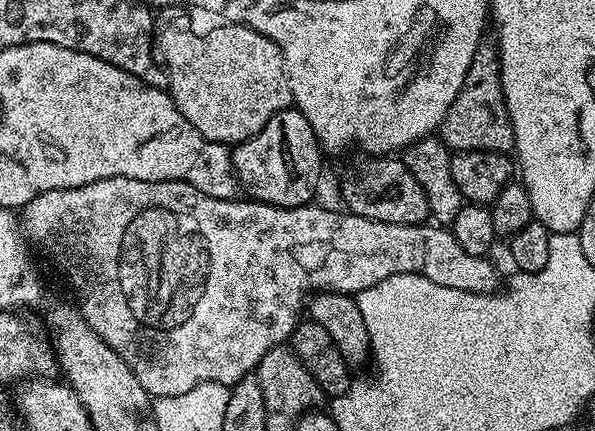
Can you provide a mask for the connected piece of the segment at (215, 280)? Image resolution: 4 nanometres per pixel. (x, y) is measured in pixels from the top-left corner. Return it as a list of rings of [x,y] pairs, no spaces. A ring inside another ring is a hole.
[[[126,177],[99,179],[95,183],[87,183],[74,189],[56,189],[40,193],[23,206],[19,221],[23,226],[24,236],[30,246],[38,245],[53,257],[53,261],[69,273],[69,285],[77,292],[76,304],[85,322],[100,333],[102,339],[131,367],[135,379],[139,379],[139,387],[147,391],[150,398],[183,395],[191,391],[191,387],[199,387],[199,383],[210,381],[232,387],[236,381],[250,376],[256,370],[259,359],[267,355],[269,349],[276,345],[284,345],[292,338],[294,329],[299,324],[303,313],[304,295],[319,293],[347,293],[356,295],[367,287],[375,287],[375,283],[383,283],[396,273],[414,273],[431,279],[431,283],[439,283],[439,287],[455,287],[459,291],[472,293],[491,293],[498,288],[497,269],[489,262],[488,256],[476,257],[467,255],[463,247],[455,239],[452,228],[442,227],[436,223],[423,225],[400,225],[399,223],[383,223],[375,219],[360,217],[348,211],[336,213],[333,209],[324,209],[318,203],[300,205],[294,209],[280,209],[277,205],[264,205],[252,199],[215,199],[211,195],[203,195],[195,187],[182,181],[140,181]]]

